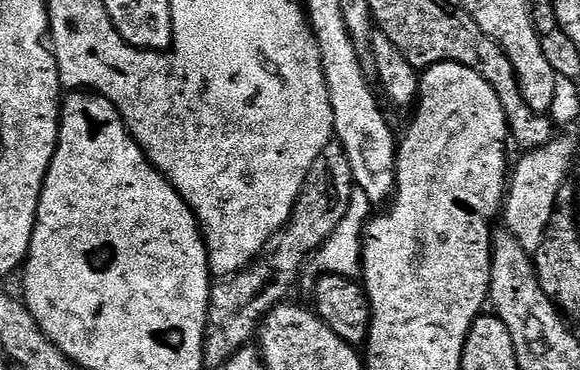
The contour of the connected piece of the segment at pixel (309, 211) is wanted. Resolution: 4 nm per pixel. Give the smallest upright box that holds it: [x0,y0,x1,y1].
[205,140,355,343]

